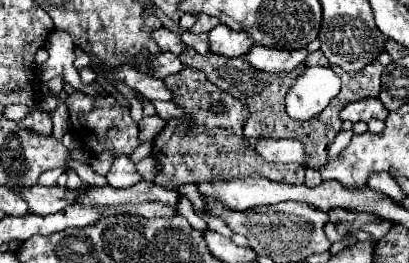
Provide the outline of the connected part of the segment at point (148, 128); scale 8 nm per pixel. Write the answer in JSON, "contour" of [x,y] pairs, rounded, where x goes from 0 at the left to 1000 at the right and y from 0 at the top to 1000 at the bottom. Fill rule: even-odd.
{"contour":[[[350,449],[340,464],[340,532],[345,540],[369,540],[403,479],[399,449]]]}

